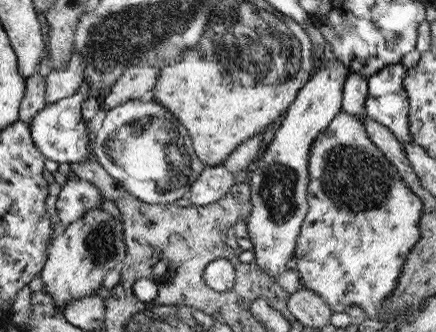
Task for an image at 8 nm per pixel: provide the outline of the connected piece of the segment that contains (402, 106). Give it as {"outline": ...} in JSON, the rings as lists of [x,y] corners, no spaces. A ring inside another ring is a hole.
{"outline":[[[396,63],[382,68],[377,74],[371,75],[367,82],[368,97],[366,97],[364,109],[365,116],[384,124],[384,127],[387,127],[399,138],[400,143],[416,144],[409,131],[409,99],[403,88],[403,79],[407,69],[401,63]]]}

